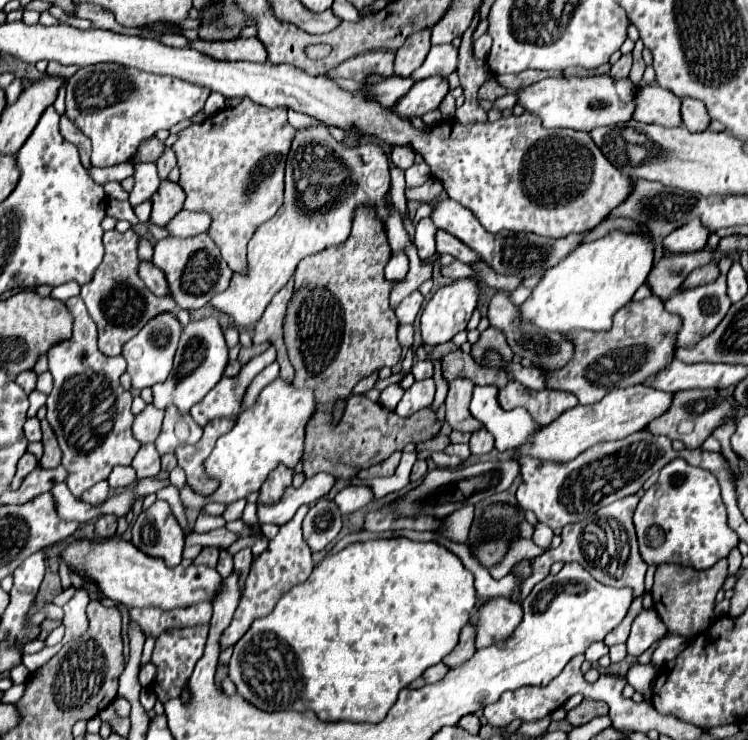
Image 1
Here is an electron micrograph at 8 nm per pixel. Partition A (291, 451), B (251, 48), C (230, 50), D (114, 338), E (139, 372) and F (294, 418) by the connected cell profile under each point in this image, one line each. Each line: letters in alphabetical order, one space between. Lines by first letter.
A F
B C
D
E

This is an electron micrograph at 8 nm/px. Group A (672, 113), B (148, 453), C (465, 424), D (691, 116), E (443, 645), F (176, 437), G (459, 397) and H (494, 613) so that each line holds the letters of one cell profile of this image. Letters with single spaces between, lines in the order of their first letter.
A
B
C G
D
E
F
H

